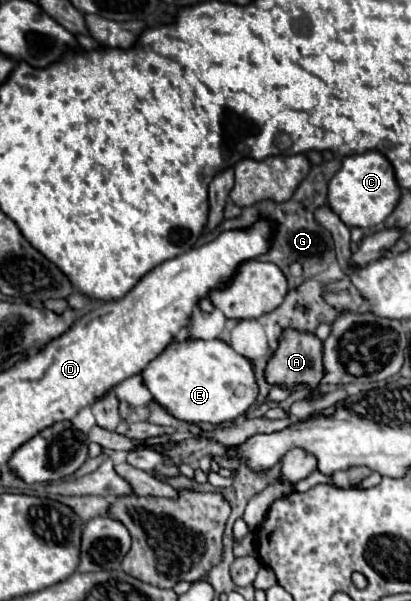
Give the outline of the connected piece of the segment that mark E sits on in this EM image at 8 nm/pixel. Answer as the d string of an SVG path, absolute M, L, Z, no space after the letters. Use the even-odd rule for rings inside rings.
M183 341L169 345L157 359L153 359L141 373L145 387L155 401L171 415L189 423L219 425L243 415L257 399L257 381L253 365L243 355L235 353L225 341ZM245 385L245 397L237 397L235 389Z

